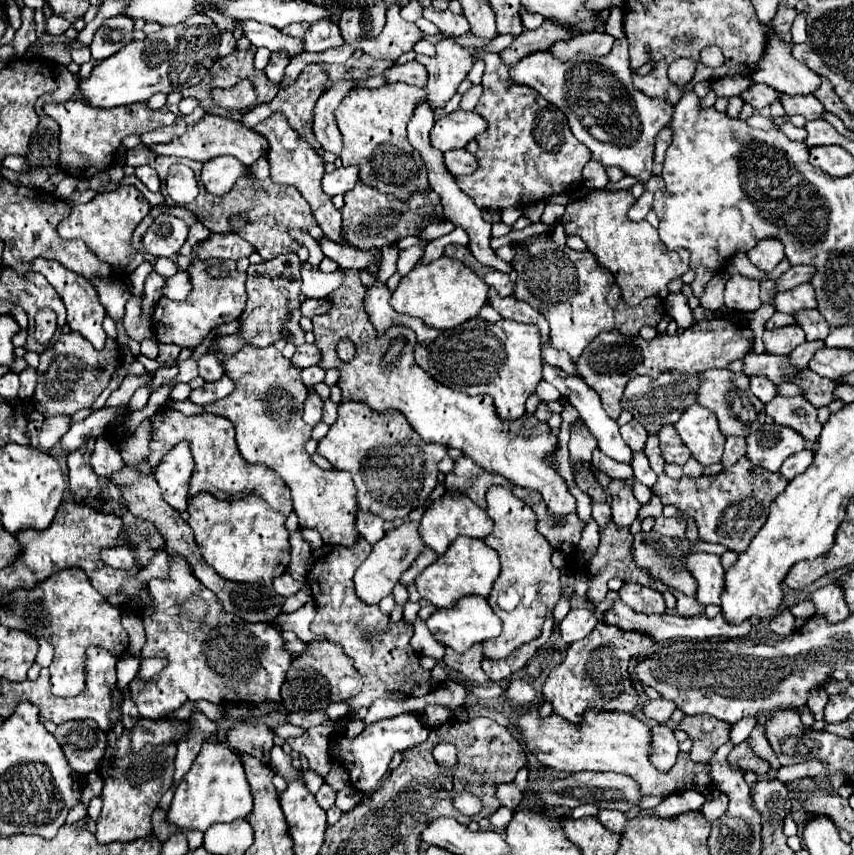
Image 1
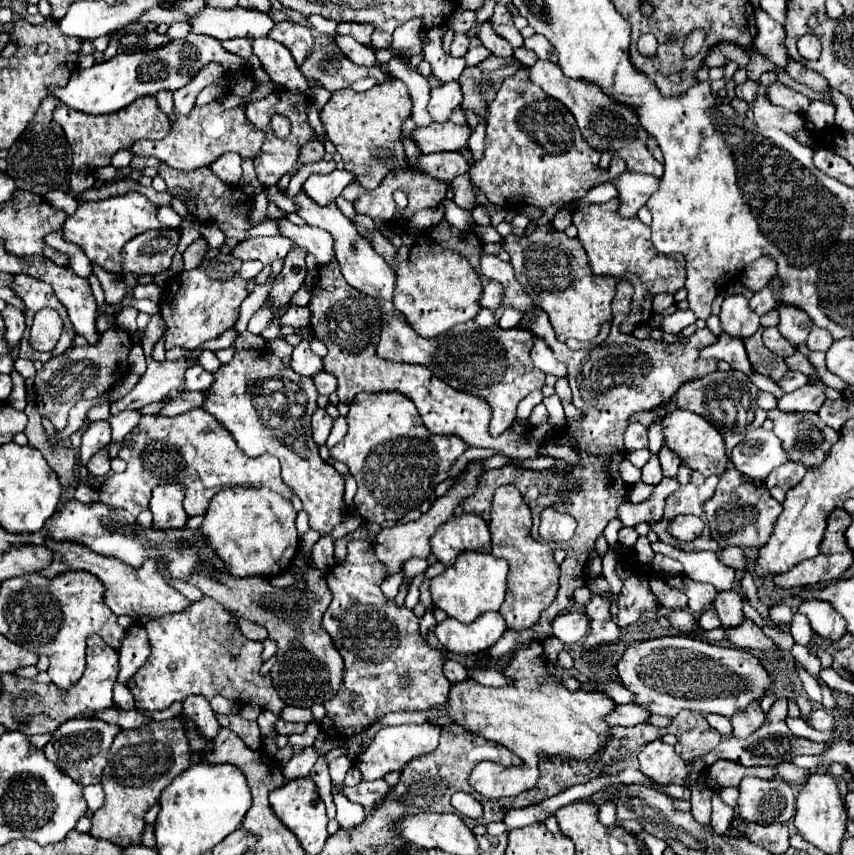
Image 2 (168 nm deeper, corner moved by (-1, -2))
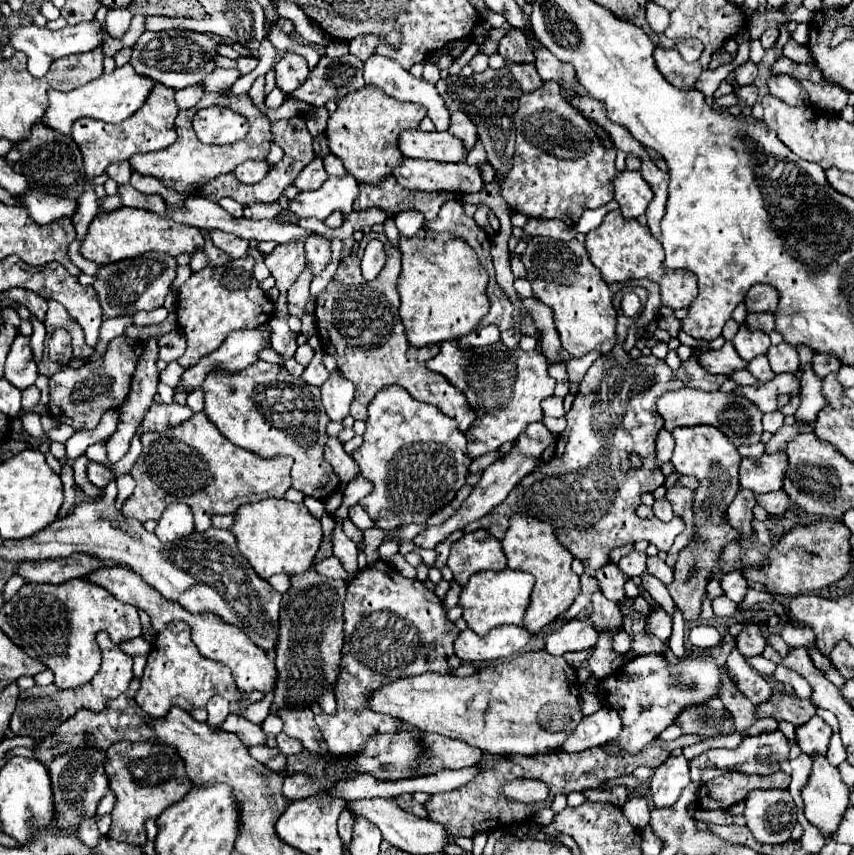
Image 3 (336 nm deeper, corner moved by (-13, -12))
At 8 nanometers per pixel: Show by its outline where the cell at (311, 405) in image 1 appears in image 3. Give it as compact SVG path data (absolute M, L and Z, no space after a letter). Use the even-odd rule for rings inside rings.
M329 437L327 445L325 445L325 457L343 485L347 485L349 481L353 481L355 477L361 475L359 465L353 461L353 457L349 453L345 453L345 449L337 437Z

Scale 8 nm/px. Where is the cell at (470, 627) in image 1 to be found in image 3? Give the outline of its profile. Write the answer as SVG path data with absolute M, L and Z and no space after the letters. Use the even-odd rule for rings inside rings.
M503 625L499 629L493 629L485 637L479 637L471 629L465 629L457 635L453 649L455 655L465 663L495 661L521 651L529 643L529 639L531 635L527 633L527 629L513 625Z

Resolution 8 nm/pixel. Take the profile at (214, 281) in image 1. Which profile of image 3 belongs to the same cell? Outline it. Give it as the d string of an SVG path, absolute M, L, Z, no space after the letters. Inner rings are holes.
M245 255L221 267L205 267L195 271L179 287L177 323L187 335L187 349L183 357L179 357L179 365L183 369L197 365L201 357L217 351L231 331L257 329L271 319L273 303L265 291L259 289L259 283L253 277L253 265L255 259Z

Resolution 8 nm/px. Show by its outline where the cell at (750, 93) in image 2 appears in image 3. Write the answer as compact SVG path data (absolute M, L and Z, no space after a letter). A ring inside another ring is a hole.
M755 85L739 87L739 89L735 91L735 95L737 95L737 99L739 99L741 103L745 103L745 105L753 107L753 105L755 105L755 101L757 101L757 87L755 87Z

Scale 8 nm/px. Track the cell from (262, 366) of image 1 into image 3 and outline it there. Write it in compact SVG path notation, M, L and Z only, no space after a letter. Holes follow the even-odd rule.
M257 361L243 369L243 373L215 369L207 375L199 389L205 393L205 415L231 443L261 457L291 455L295 459L295 489L319 501L325 501L331 493L335 493L339 479L323 457L329 417L323 413L319 387L307 385L301 377L293 377L283 365Z

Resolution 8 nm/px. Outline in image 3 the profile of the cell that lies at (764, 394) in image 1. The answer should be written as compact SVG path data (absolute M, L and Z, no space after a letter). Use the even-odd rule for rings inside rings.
M779 411L775 413L765 413L763 415L763 429L769 431L769 433L777 433L781 427L783 427L783 415Z

